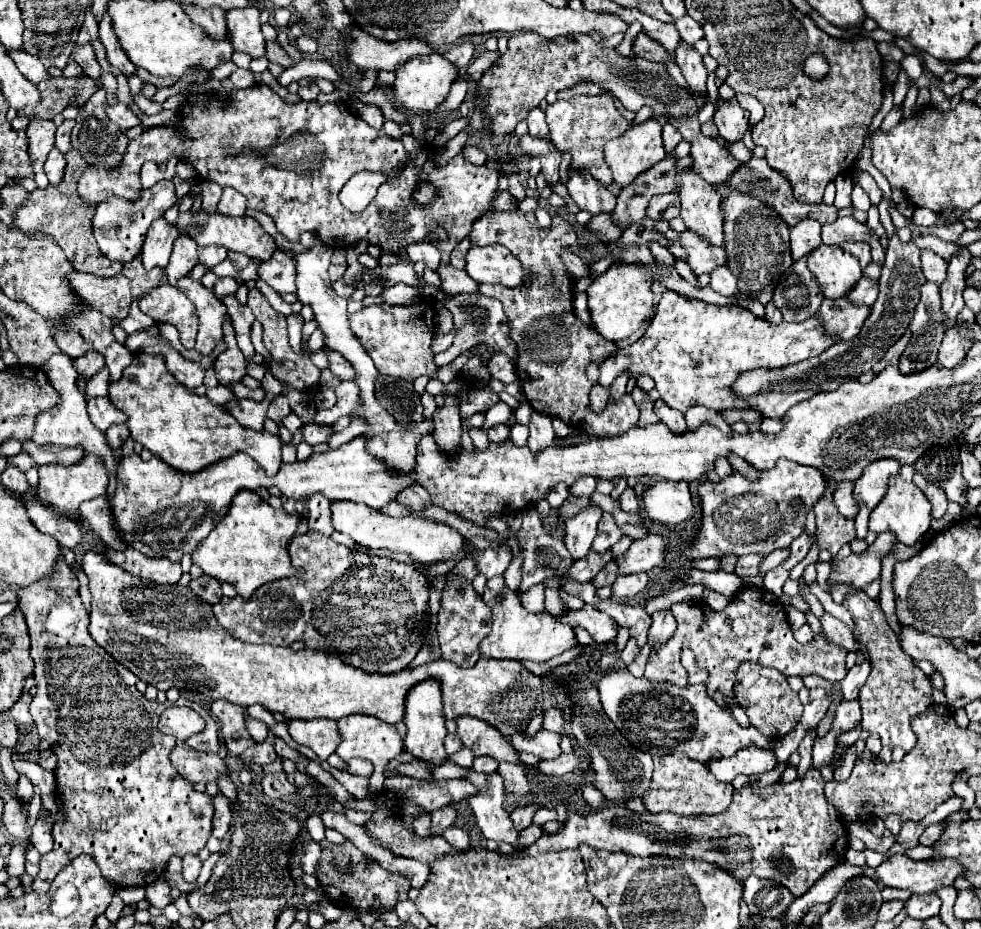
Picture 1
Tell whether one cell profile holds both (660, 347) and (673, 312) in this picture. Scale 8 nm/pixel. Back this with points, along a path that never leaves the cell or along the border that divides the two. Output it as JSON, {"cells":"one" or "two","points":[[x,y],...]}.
{"cells":"one","points":[[664,347],[680,318]]}

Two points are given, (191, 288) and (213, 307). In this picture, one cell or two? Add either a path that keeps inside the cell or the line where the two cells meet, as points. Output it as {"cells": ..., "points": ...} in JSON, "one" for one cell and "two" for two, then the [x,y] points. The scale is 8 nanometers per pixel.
{"cells":"one","points":[[205,296]]}

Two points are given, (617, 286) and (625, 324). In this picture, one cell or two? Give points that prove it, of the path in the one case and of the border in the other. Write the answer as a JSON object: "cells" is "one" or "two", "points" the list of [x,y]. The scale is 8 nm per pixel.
{"cells":"one","points":[[621,305]]}

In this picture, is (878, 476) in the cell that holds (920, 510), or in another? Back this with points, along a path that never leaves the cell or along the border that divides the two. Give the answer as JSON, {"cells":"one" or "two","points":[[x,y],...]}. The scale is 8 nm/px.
{"cells":"two","points":[[871,512],[886,494],[889,478],[892,475],[898,474],[901,464]]}

